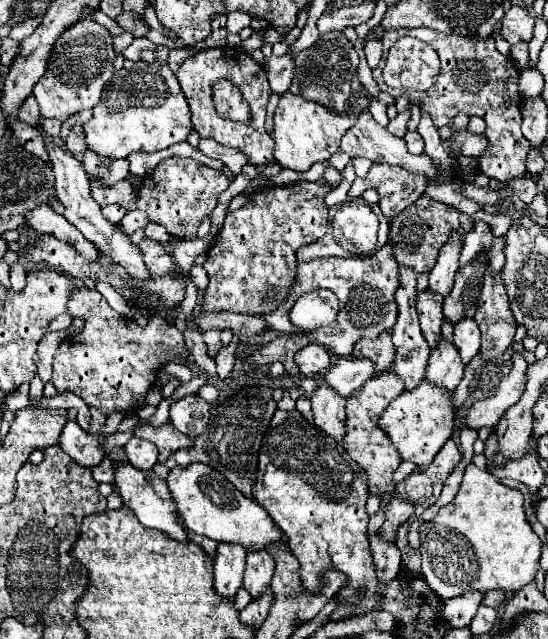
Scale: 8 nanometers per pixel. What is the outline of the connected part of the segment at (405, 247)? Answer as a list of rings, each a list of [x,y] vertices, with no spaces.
[[[422,195],[416,203],[412,203],[412,207],[406,207],[400,215],[396,215],[392,219],[390,241],[394,245],[394,257],[398,263],[408,265],[408,267],[416,269],[418,273],[422,273],[426,269],[432,269],[432,265],[436,263],[436,255],[438,255],[442,243],[448,241],[448,235],[452,229],[456,229],[460,235],[464,235],[472,227],[474,225],[472,225],[470,217],[464,217],[462,213],[448,207],[446,203],[440,203],[440,201],[434,201],[426,195]]]

